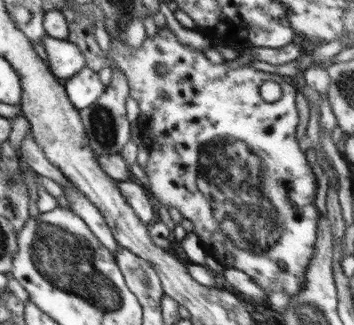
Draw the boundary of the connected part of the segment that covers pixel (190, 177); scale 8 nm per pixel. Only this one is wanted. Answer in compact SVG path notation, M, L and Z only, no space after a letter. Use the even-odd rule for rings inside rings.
M167 26L158 30L159 34L156 37L145 38L145 42L143 42L141 48L129 48L123 42L119 42L118 37L114 37L113 34L109 35L111 47L106 53L106 58L111 61L111 64L115 64L127 76L129 85L131 86L130 96L137 101L140 109L137 126L140 130L142 143L149 151L148 163L143 168L145 175L147 175L147 181L149 181L149 189L145 188L146 192L151 196L156 205L162 203L167 208L176 207L185 219L193 222L194 232L201 239L206 255L214 257L225 268L237 268L244 271L248 276L253 277L257 285L267 295L275 292L285 292L290 297L294 296L303 287L306 267L315 251L316 231L319 222L319 214L315 206L315 195L318 189L317 175L313 172L313 167L309 164L305 156L305 151L301 149L296 136L300 117L296 108L295 88L285 82L283 76L275 73L274 70L269 72L257 71L250 64L239 66L239 68L229 68L226 64L227 61L224 61L223 64L213 64L207 59L204 51L193 50L182 45L176 35ZM158 65L165 67L165 73L157 72ZM263 81L275 81L275 83L279 83L283 91L279 100L267 102L261 98L259 87L261 87ZM162 95L168 95L168 98L163 100L161 98ZM242 164L245 164L246 167L249 166L249 173L245 173L243 169L239 169L239 167L242 167Z

